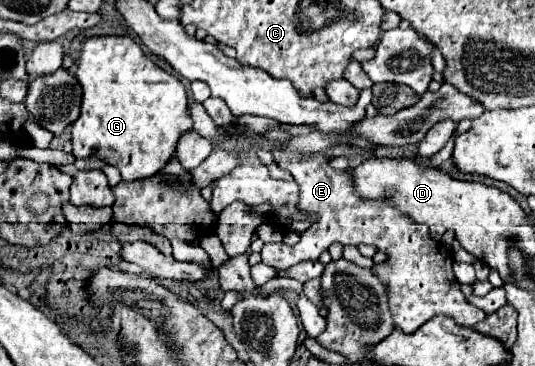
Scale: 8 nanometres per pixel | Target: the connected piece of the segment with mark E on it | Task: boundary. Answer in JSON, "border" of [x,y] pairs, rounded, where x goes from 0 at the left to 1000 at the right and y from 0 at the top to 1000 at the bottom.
{"border":[[[520,421],[512,426],[516,448],[542,470],[561,508],[557,530],[557,574],[572,585],[572,596],[587,601],[576,628],[561,639],[561,661],[538,672],[531,661],[493,667],[490,716],[508,732],[542,732],[564,710],[594,710],[594,699],[621,664],[634,661],[643,672],[692,667],[721,694],[714,721],[695,727],[699,754],[714,770],[725,809],[725,836],[736,869],[736,885],[755,907],[778,907],[793,880],[826,858],[845,869],[860,891],[886,891],[905,874],[905,847],[882,836],[860,792],[856,765],[849,765],[845,743],[845,694],[804,650],[800,617],[766,607],[763,590],[744,579],[740,568],[677,546],[654,497],[654,464],[628,470],[613,454],[609,421]]]}

